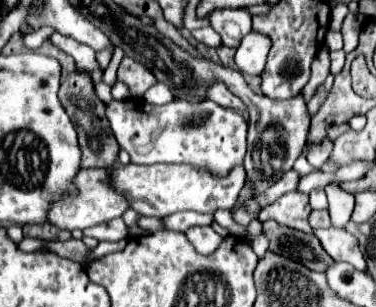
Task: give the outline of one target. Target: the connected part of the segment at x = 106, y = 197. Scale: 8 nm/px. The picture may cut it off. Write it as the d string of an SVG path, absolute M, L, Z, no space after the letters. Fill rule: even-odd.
M107 168L79 170L79 174L73 178L73 184L77 186L77 194L65 192L61 196L61 200L57 200L53 206L49 206L49 212L47 212L47 222L59 230L75 230L75 228L83 230L83 228L119 218L127 210L127 202L123 200L123 196L119 196L119 192L109 188L109 170Z

